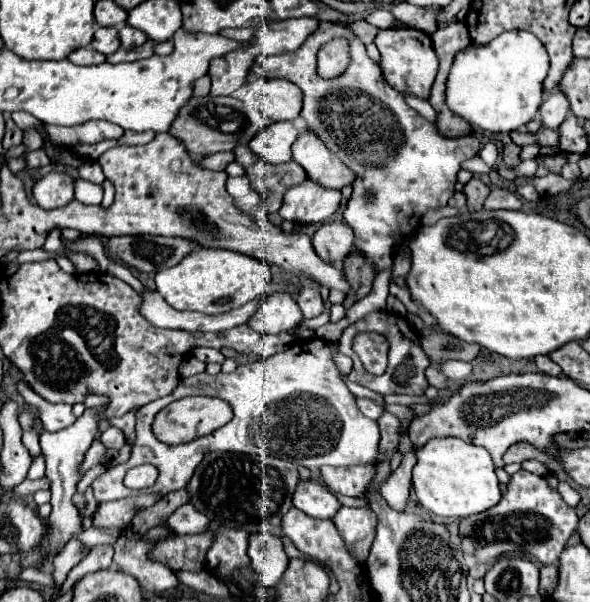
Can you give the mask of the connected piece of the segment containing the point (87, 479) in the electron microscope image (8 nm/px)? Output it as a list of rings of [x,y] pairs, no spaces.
[[[96,464],[96,466],[92,466],[92,468],[88,470],[88,474],[84,474],[84,478],[80,480],[80,484],[78,484],[78,492],[84,494],[84,490],[86,490],[98,476],[102,476],[106,470],[108,470],[108,468],[106,468],[104,464]]]

